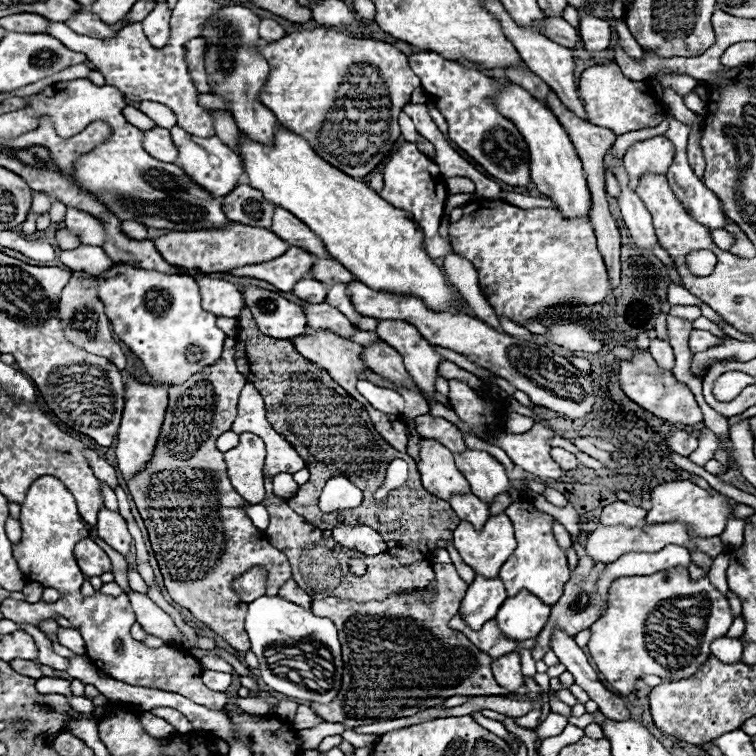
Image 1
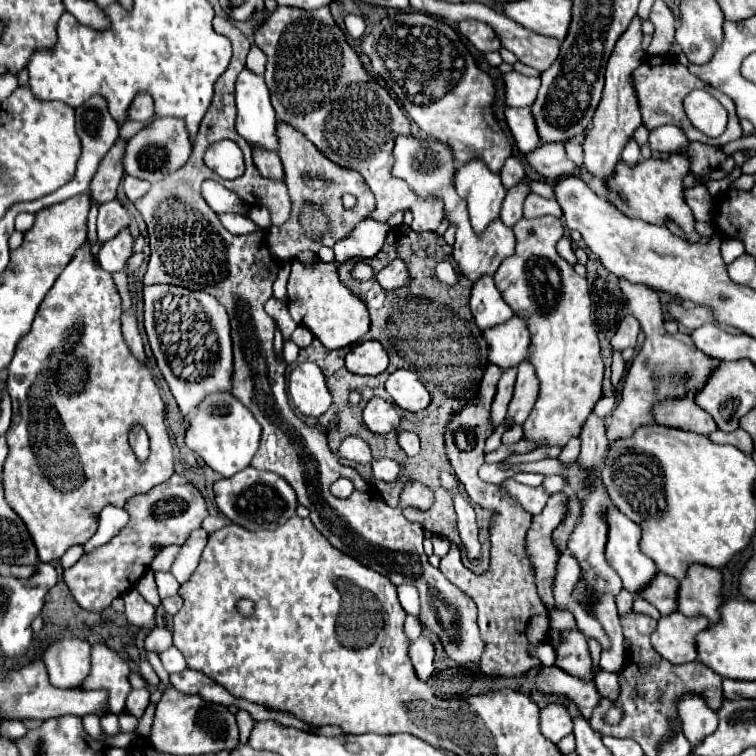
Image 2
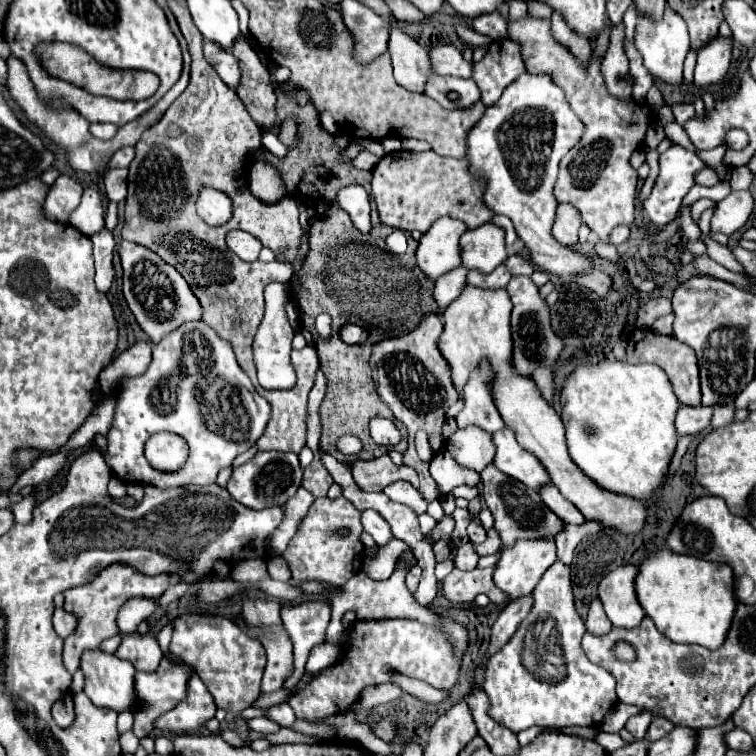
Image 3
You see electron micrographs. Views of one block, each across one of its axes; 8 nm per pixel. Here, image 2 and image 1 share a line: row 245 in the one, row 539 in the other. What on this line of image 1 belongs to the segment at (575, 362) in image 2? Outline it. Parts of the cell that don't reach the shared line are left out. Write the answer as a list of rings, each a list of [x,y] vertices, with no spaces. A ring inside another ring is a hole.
[[[514,502],[506,508],[506,514],[514,524],[516,542],[518,542],[518,548],[498,572],[500,580],[506,586],[508,596],[512,598],[520,590],[528,590],[534,596],[538,596],[544,604],[550,606],[556,604],[564,592],[564,584],[570,578],[570,568],[566,562],[565,552],[558,546],[552,534],[552,518],[548,514],[538,512],[532,502]]]

